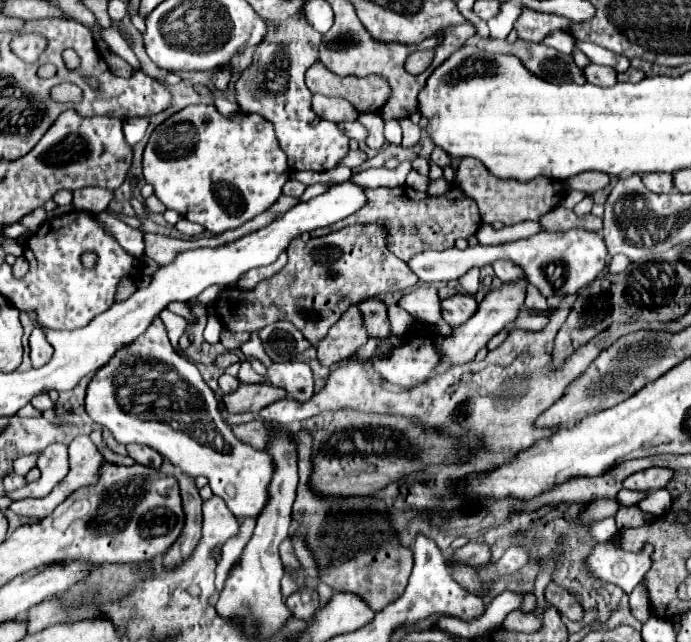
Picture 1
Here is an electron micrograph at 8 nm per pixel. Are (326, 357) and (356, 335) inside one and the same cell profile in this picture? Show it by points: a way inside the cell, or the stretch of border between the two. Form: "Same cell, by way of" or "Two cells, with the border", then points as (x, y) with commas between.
Same cell, by way of (343, 341)

